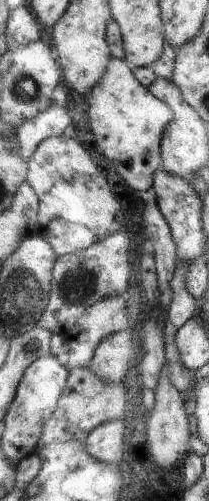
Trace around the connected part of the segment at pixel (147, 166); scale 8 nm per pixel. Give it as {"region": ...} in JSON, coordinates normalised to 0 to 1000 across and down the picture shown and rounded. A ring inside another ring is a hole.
{"region":[[[541,118],[522,146],[445,174],[421,198],[440,265],[455,267],[474,297],[569,329],[560,343],[589,361],[646,381],[737,377],[742,345],[780,333],[775,305],[785,275],[842,228],[799,204],[751,196],[727,182],[651,154],[608,120]],[[569,313],[569,325],[560,325]]]}

